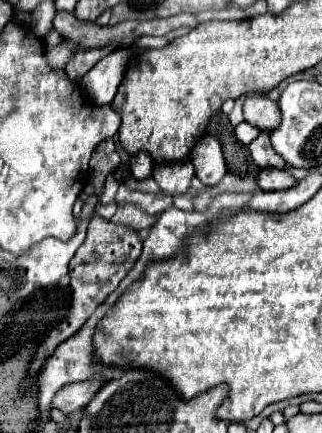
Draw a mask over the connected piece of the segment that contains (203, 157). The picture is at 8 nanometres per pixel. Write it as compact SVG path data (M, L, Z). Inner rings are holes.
M203 134L195 142L195 146L191 150L191 162L195 166L195 176L205 186L215 186L227 172L225 158L221 152L221 144L211 134Z

